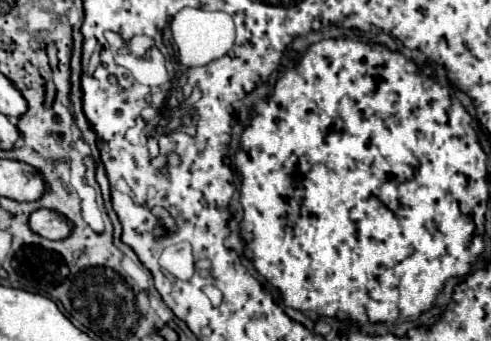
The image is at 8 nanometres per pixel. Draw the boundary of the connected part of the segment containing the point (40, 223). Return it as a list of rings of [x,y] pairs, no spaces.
[[[39,209],[29,217],[29,225],[35,233],[39,233],[45,239],[51,241],[59,241],[71,235],[73,225],[67,221],[67,217],[63,217],[57,211],[51,209]]]

